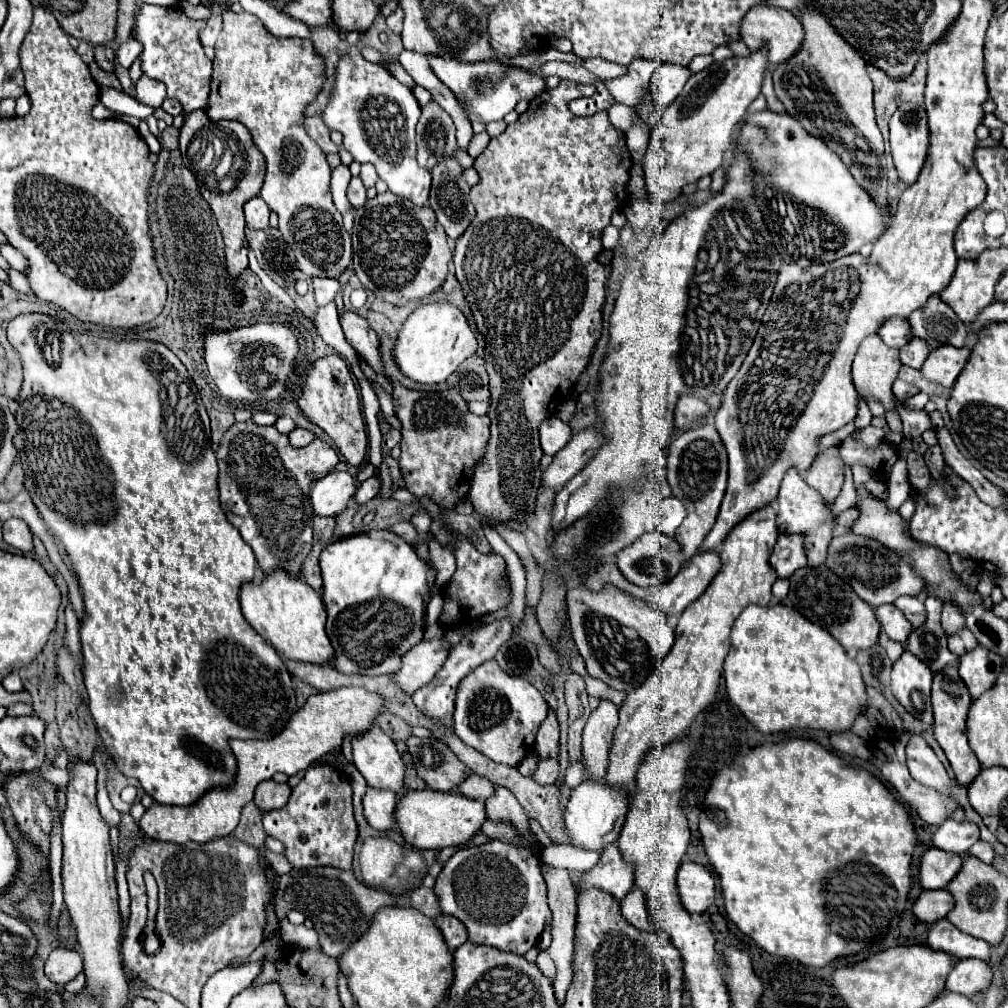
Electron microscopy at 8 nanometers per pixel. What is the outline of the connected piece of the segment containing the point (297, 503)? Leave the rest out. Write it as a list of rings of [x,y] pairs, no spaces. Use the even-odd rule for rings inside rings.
[[[246,421],[234,423],[224,433],[216,457],[220,465],[220,505],[224,513],[228,513],[226,517],[230,519],[230,523],[240,531],[242,539],[252,547],[262,573],[268,575],[274,569],[284,569],[290,575],[302,575],[302,565],[314,541],[314,509],[310,503],[310,487],[318,479],[334,471],[336,463],[340,461],[338,453],[322,439],[296,449],[290,445],[288,435],[280,433],[276,427],[262,427]],[[248,435],[264,441],[266,453],[262,453],[260,457],[248,453],[246,459],[242,439]],[[236,445],[242,447],[242,453],[240,449],[236,451]]]

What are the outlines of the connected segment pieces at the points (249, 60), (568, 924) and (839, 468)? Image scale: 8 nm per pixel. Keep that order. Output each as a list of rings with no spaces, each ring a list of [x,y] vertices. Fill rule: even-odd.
[[[226,9],[222,13],[222,29],[214,45],[214,71],[212,91],[206,107],[206,115],[212,121],[236,119],[252,135],[252,141],[266,159],[266,177],[262,183],[260,197],[270,209],[278,213],[278,229],[290,247],[298,269],[308,277],[340,277],[352,263],[350,235],[342,229],[338,211],[330,195],[330,165],[324,151],[310,139],[304,127],[304,109],[320,93],[326,77],[324,59],[314,51],[310,39],[278,39],[270,35],[258,17],[250,13],[234,13]]]
[[[540,857],[540,865],[542,865],[542,875],[544,881],[548,885],[548,905],[552,911],[552,945],[548,947],[548,953],[552,955],[554,963],[556,963],[556,979],[554,979],[554,991],[556,991],[556,999],[558,1003],[564,1001],[564,995],[572,983],[572,955],[574,955],[574,919],[576,919],[576,887],[570,881],[570,873],[566,869],[556,869],[548,863],[542,861]]]
[[[838,443],[816,455],[804,475],[804,481],[814,487],[828,503],[836,499],[844,481],[844,463],[838,455]]]

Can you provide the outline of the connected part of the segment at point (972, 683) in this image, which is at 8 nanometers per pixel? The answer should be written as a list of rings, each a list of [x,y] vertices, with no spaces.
[[[976,645],[972,651],[964,653],[958,663],[960,677],[964,679],[972,697],[978,697],[982,695],[982,691],[988,691],[1000,669],[1002,657],[982,645]]]

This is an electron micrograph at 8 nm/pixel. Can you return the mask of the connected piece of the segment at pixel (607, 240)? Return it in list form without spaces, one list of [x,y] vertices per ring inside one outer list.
[[[608,225],[608,227],[606,227],[606,231],[604,231],[604,235],[602,235],[602,245],[604,245],[606,249],[616,247],[618,235],[620,235],[620,231],[618,231],[614,225]]]

